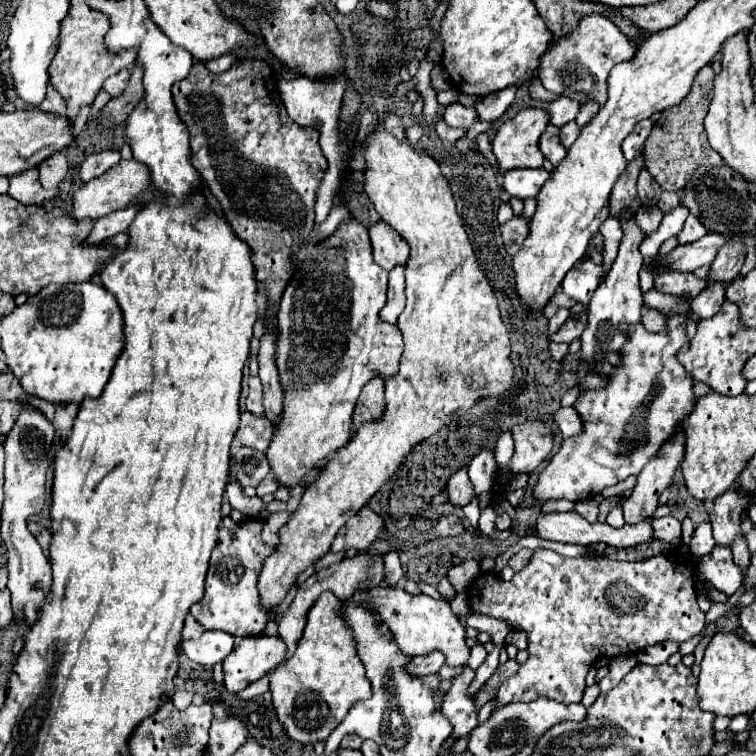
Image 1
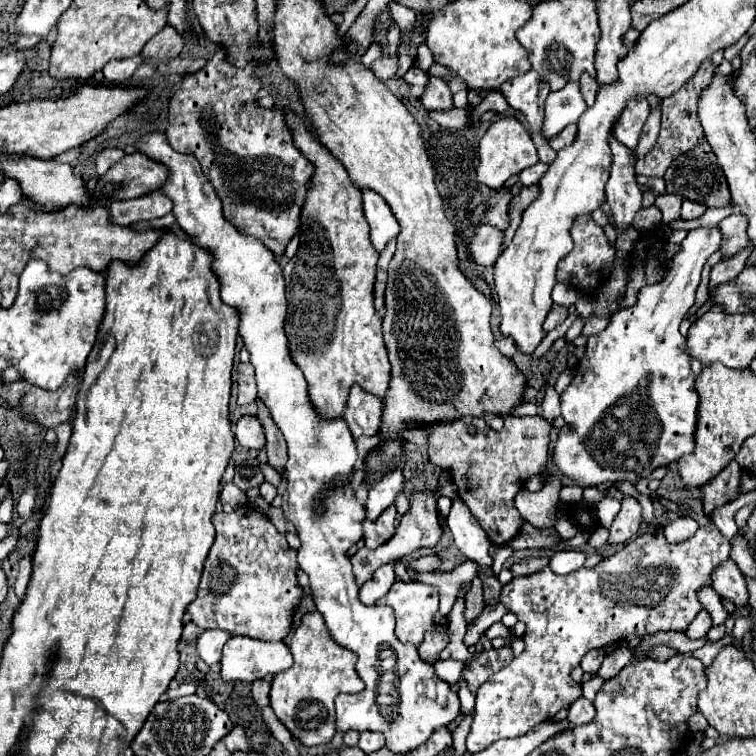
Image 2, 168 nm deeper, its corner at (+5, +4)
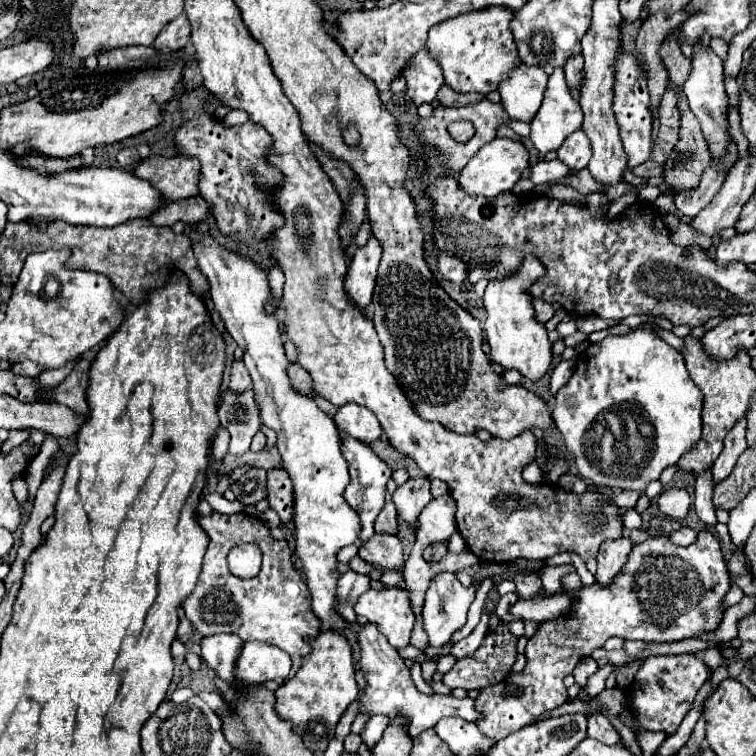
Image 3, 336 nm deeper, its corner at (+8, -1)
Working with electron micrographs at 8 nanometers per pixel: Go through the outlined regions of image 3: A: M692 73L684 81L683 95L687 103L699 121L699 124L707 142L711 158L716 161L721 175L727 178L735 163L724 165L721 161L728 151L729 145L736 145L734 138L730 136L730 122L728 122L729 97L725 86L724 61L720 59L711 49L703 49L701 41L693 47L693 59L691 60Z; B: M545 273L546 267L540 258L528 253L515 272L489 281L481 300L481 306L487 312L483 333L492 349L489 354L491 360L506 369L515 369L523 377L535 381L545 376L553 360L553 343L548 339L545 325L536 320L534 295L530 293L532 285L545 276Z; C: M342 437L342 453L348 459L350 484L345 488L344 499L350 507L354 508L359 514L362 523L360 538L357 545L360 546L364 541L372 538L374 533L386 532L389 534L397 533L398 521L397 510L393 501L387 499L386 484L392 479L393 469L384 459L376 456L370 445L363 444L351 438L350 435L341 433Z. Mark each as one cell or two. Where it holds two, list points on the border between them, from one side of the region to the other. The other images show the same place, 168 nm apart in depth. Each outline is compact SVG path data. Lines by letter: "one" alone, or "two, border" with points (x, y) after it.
A: one
B: one
C: two, border (387, 499), (375, 517), (373, 523), (375, 532)

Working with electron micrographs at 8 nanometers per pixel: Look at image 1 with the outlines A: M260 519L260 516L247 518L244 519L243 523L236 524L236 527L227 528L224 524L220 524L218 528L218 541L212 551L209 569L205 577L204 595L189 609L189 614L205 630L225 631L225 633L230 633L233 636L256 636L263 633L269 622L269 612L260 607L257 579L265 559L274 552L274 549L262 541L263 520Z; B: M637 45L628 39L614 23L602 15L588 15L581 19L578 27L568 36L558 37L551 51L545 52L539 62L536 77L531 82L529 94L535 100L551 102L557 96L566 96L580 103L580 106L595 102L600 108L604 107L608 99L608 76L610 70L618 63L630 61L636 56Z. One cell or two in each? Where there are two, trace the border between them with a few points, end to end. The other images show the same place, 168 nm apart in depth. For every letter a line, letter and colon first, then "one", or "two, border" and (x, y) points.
A: one
B: two, border (536, 76), (544, 87), (557, 95)

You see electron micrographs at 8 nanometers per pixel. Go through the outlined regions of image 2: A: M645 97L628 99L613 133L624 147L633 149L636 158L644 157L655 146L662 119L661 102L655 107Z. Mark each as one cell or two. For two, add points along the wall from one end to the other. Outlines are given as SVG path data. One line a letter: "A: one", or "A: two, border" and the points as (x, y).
A: two, border (650, 108), (641, 129), (634, 149)

